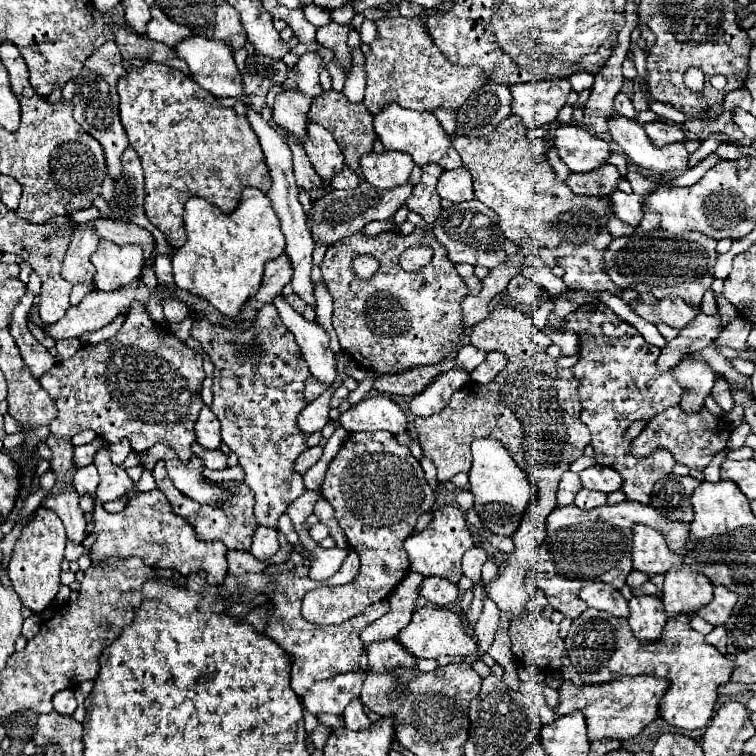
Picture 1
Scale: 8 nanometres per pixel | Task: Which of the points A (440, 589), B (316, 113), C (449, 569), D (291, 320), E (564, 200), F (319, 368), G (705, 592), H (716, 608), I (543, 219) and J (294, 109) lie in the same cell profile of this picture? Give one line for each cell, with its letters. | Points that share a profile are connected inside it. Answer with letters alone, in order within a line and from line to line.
A
B
C
D F
E I
G
H
J

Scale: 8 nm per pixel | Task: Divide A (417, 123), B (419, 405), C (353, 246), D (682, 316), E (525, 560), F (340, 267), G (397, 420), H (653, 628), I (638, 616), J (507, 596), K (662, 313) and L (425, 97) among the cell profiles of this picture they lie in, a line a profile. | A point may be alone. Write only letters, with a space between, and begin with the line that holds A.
A
B
C F
D K
E J
G
H I
L

